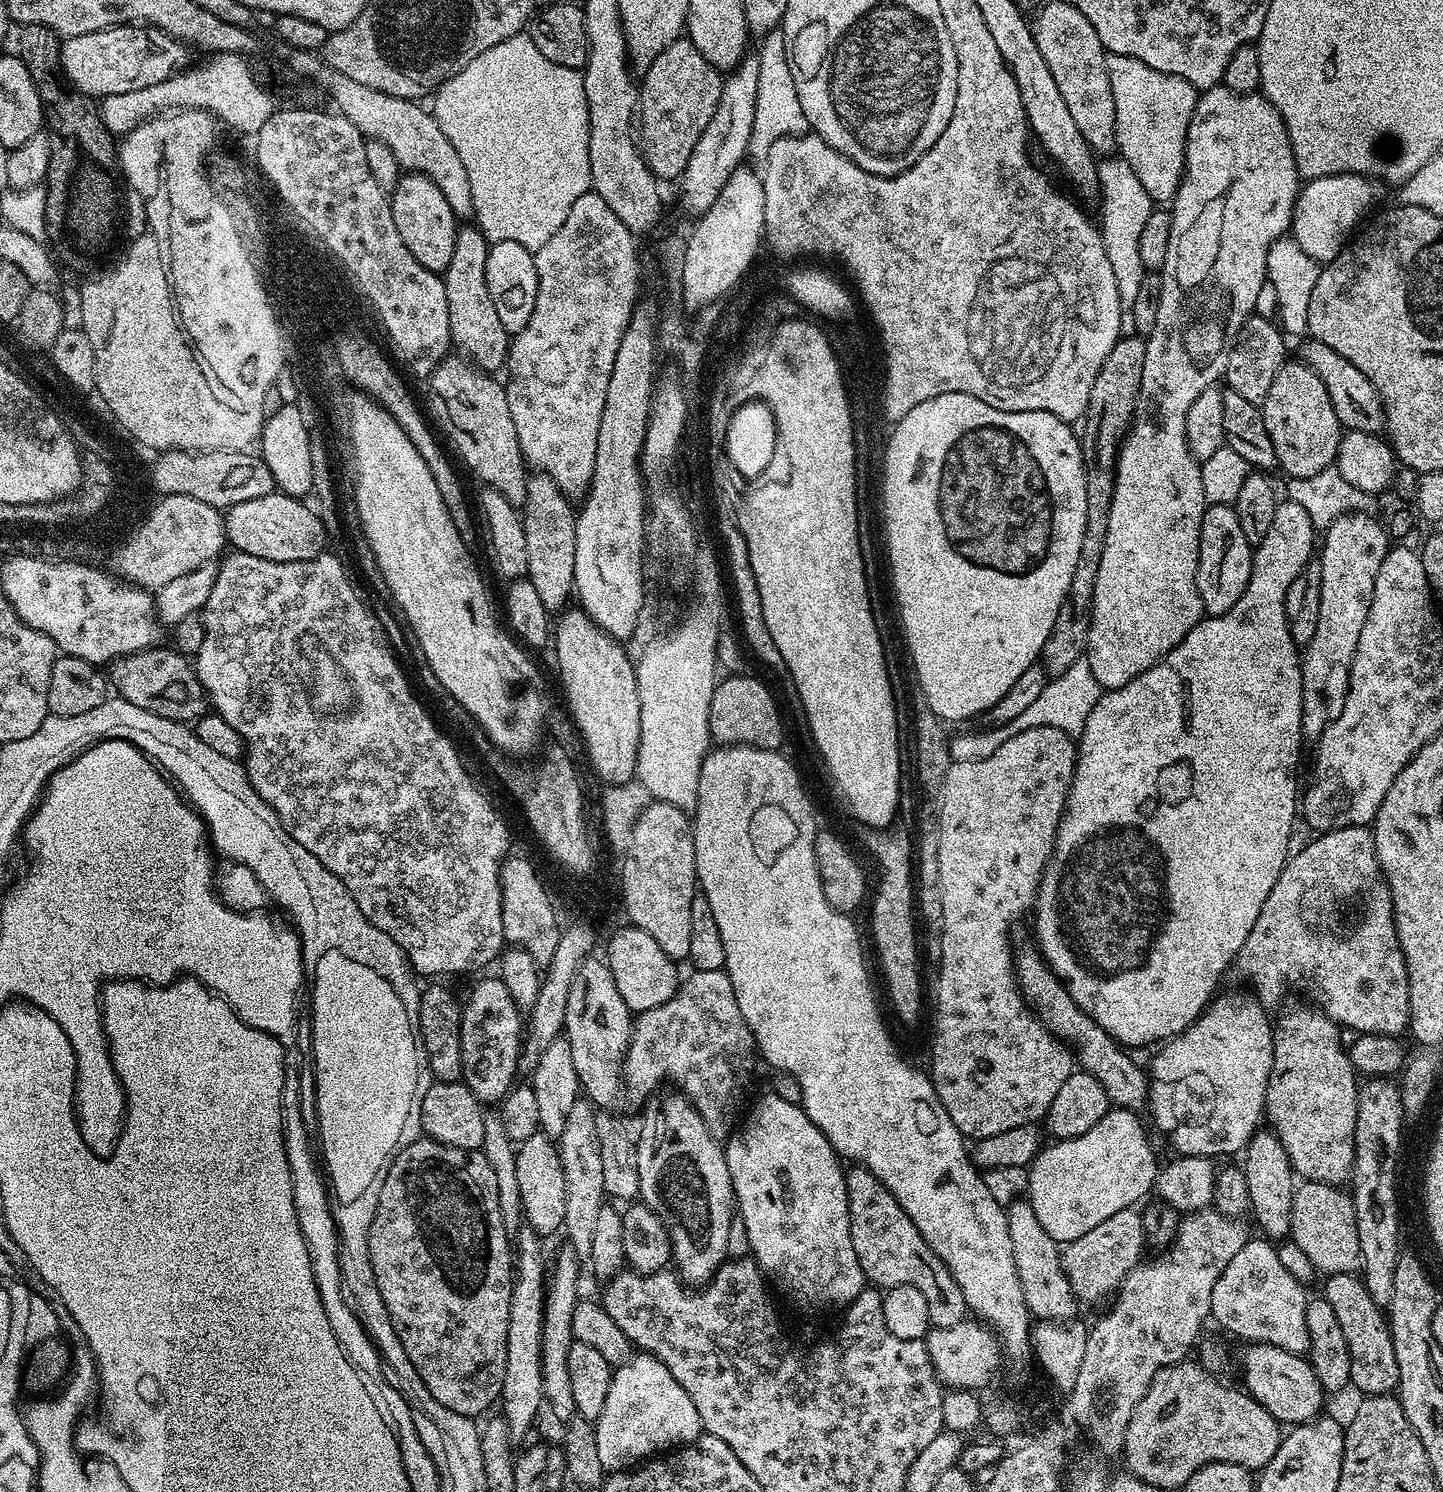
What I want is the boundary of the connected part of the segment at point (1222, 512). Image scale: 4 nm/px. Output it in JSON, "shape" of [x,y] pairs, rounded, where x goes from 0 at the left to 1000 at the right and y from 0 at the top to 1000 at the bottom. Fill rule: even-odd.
{"shape":[[[837,338],[834,341],[832,356],[832,376],[829,383],[829,392],[832,403],[837,413],[846,413],[861,401],[868,384],[869,367],[861,358],[860,351],[854,339]]]}

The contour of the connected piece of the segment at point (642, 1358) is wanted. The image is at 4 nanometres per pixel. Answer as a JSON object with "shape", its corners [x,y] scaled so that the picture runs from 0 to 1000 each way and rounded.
{"shape":[[[441,905],[433,914],[429,915],[424,920],[420,942],[412,953],[414,977],[419,987],[429,987],[461,972],[468,971],[475,964],[474,944],[475,946],[476,941],[475,932],[473,932],[467,921],[452,907]]]}

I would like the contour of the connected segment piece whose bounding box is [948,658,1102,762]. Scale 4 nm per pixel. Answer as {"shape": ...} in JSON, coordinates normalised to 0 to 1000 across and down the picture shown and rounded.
{"shape":[[[748,442],[739,449],[739,452],[730,453],[727,455],[726,459],[719,465],[719,468],[703,484],[697,484],[690,487],[683,487],[683,491],[671,491],[669,493],[660,493],[657,497],[657,502],[662,511],[678,511],[680,508],[684,508],[689,505],[697,495],[703,495],[703,492],[708,492],[708,489],[714,489],[717,487],[730,487],[730,489],[736,489],[739,493],[746,495],[753,487],[753,481],[755,481],[755,476],[761,471],[764,466],[762,458],[758,454],[758,449],[755,449],[753,442]]]}

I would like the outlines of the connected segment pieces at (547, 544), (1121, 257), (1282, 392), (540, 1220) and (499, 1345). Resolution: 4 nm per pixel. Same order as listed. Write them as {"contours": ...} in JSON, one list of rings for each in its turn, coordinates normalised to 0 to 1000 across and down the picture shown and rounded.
{"contours":[[[[378,318],[367,318],[365,331],[366,333],[362,341],[366,375],[365,387],[369,391],[370,395],[373,395],[373,401],[376,401],[376,406],[378,406],[380,411],[387,412],[394,407],[398,399],[398,369],[401,343],[397,336]]],[[[775,103],[769,104],[760,109],[762,133],[765,133],[765,145],[761,147],[762,158],[766,165],[766,173],[769,173],[769,178],[772,180],[772,186],[775,189],[775,200],[776,200],[776,225],[783,225],[787,223],[786,218],[786,199],[790,194],[793,180],[791,173],[789,173],[789,159],[794,150],[794,146],[800,141],[800,135],[797,130],[794,130],[791,122],[783,114],[783,111]]],[[[891,243],[883,253],[880,264],[877,264],[875,275],[877,289],[882,296],[885,312],[891,314],[893,320],[907,320],[915,315],[924,313],[930,286],[922,272],[922,264],[916,259],[916,253],[903,243]]],[[[375,758],[360,765],[358,781],[359,798],[362,800],[362,815],[365,822],[369,823],[374,830],[378,830],[382,826],[388,826],[392,816],[392,791],[390,790],[386,765]]],[[[292,763],[281,768],[281,771],[273,776],[267,787],[267,792],[265,792],[262,811],[256,822],[256,849],[259,849],[259,859],[262,859],[262,867],[265,867],[265,873],[267,873],[267,878],[270,881],[270,886],[273,886],[276,899],[279,899],[287,918],[290,918],[290,924],[292,924],[295,932],[298,932],[298,934],[306,940],[309,945],[315,945],[321,949],[333,950],[341,940],[344,941],[347,938],[351,920],[351,887],[353,886],[356,855],[356,836],[354,833],[352,834],[352,831],[353,826],[348,819],[348,810],[345,808],[345,790],[342,790],[342,784],[340,779],[337,779],[335,772],[313,769],[302,764]]]]}

